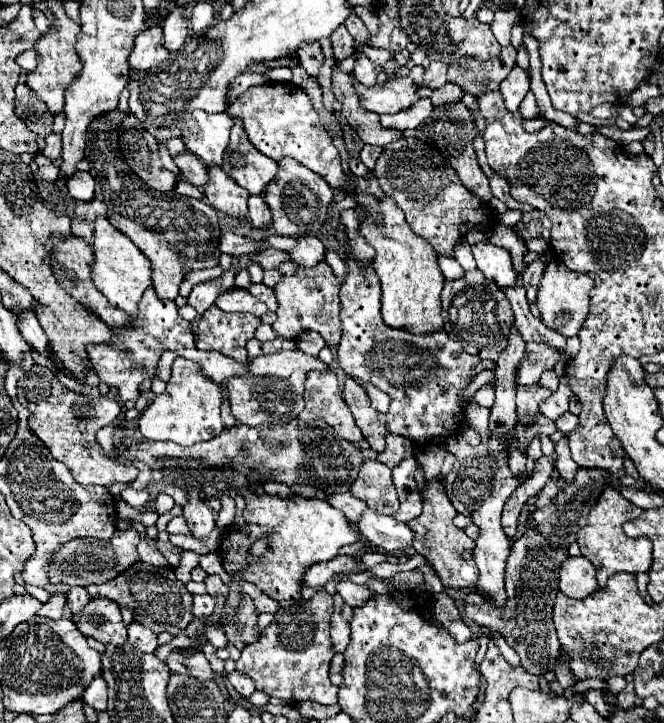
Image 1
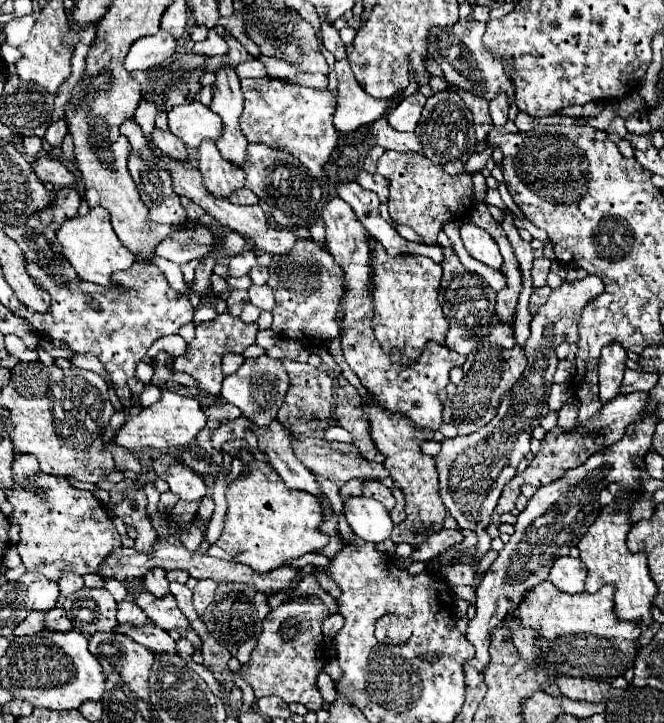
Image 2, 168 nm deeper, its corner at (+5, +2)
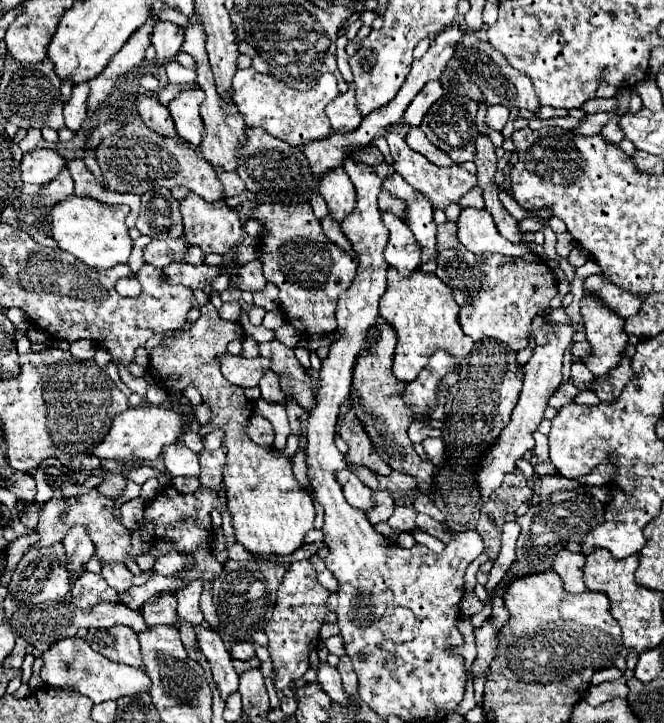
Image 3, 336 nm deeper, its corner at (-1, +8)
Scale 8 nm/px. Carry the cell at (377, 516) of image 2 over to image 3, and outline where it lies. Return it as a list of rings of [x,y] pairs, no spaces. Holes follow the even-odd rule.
[[[348,468],[338,470],[336,480],[342,486],[342,492],[344,492],[346,500],[354,508],[360,508],[364,512],[372,508],[372,490],[360,478],[356,478],[356,474],[352,470],[348,470]]]

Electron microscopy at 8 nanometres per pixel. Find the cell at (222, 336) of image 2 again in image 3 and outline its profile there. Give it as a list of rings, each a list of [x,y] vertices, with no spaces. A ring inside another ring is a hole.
[[[206,302],[206,304],[200,306],[200,318],[198,318],[196,324],[192,324],[190,330],[184,330],[184,334],[180,338],[162,340],[150,352],[150,366],[148,368],[156,376],[158,386],[164,388],[170,394],[174,394],[174,392],[184,394],[184,390],[188,386],[194,386],[200,392],[204,404],[212,410],[212,416],[210,416],[208,424],[200,426],[198,436],[204,438],[216,428],[224,430],[222,446],[226,448],[226,466],[224,466],[222,476],[224,476],[224,490],[226,490],[226,498],[228,498],[228,512],[230,512],[230,518],[232,518],[236,542],[240,542],[252,554],[284,554],[286,556],[286,554],[292,554],[296,548],[300,548],[304,534],[314,528],[314,504],[312,504],[310,492],[302,490],[300,484],[296,482],[296,478],[292,474],[292,462],[286,460],[276,448],[258,446],[256,442],[250,440],[250,436],[246,434],[246,428],[248,428],[248,422],[250,422],[250,410],[254,408],[254,402],[246,398],[242,388],[232,386],[220,374],[216,354],[224,354],[230,340],[244,338],[244,336],[246,336],[246,332],[244,332],[244,328],[240,324],[222,320],[218,316],[216,308],[212,306],[212,302]]]

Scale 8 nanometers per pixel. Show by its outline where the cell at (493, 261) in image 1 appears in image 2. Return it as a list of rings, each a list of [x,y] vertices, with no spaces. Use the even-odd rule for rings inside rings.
[[[466,222],[460,228],[460,236],[464,242],[464,248],[468,250],[468,254],[480,262],[484,262],[486,266],[500,270],[502,266],[502,254],[498,250],[498,244],[488,236],[488,232],[484,232],[482,228]]]

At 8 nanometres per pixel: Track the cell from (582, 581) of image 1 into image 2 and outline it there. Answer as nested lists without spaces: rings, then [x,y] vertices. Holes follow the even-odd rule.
[[[570,556],[558,558],[550,570],[548,580],[566,594],[578,594],[584,590],[586,566],[580,558],[570,558]]]

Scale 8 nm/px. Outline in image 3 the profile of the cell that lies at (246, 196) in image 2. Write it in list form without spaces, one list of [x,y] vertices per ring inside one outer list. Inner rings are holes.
[[[214,166],[214,170],[216,170],[216,174],[218,174],[220,182],[222,182],[224,194],[226,194],[228,198],[232,198],[232,196],[236,196],[236,194],[240,194],[240,192],[246,190],[246,188],[244,188],[244,182],[240,180],[240,176],[238,176],[236,172],[226,172],[226,170],[220,170],[220,168],[216,168],[216,166]]]

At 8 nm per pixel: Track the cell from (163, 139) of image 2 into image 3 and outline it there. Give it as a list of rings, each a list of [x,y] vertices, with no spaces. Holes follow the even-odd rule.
[[[136,96],[136,112],[150,130],[156,130],[162,136],[176,136],[168,108],[158,102],[156,96]]]

